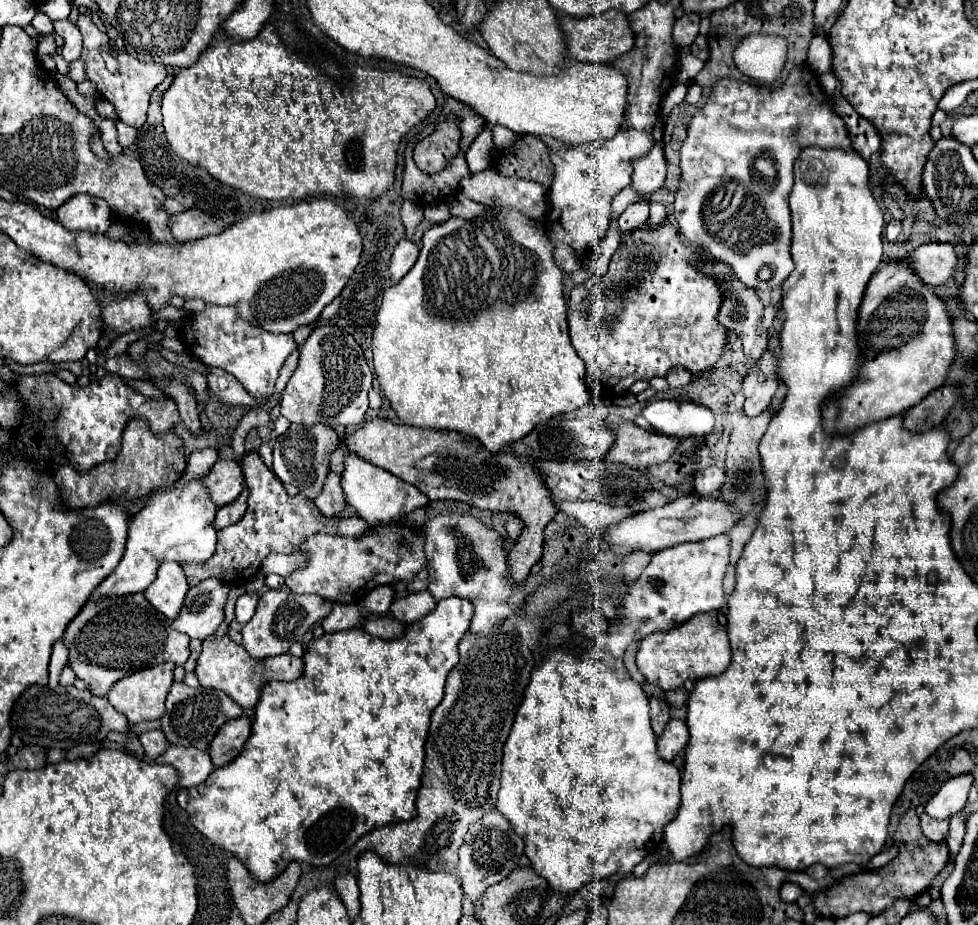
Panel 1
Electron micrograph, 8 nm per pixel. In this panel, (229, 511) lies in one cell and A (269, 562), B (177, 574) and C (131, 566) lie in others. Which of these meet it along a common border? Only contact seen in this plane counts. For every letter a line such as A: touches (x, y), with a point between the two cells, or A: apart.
A: apart
B: apart
C: touches (215, 518)

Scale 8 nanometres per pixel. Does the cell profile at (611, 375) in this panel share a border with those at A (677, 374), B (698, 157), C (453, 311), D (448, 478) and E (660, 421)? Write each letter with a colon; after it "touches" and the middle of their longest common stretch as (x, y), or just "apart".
A: touches (680, 366)
B: touches (692, 244)
C: touches (572, 345)
D: apart
E: apart

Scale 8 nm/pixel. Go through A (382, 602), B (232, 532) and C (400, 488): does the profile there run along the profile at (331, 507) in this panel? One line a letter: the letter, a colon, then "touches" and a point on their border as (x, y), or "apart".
A: apart
B: touches (321, 512)
C: touches (342, 490)

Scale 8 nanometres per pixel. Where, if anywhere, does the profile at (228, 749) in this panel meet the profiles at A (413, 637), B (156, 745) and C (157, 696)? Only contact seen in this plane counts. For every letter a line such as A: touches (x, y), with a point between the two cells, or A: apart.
A: touches (242, 747)
B: apart
C: apart

